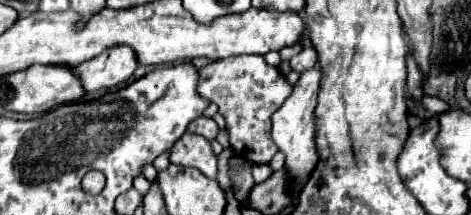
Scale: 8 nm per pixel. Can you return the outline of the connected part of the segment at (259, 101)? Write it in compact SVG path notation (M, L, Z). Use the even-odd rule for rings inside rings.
M232 56L212 62L200 70L198 92L218 104L220 114L226 118L230 132L230 144L234 154L250 164L268 164L278 152L270 138L270 116L292 94L292 86L280 74L278 68L268 66L262 56Z

